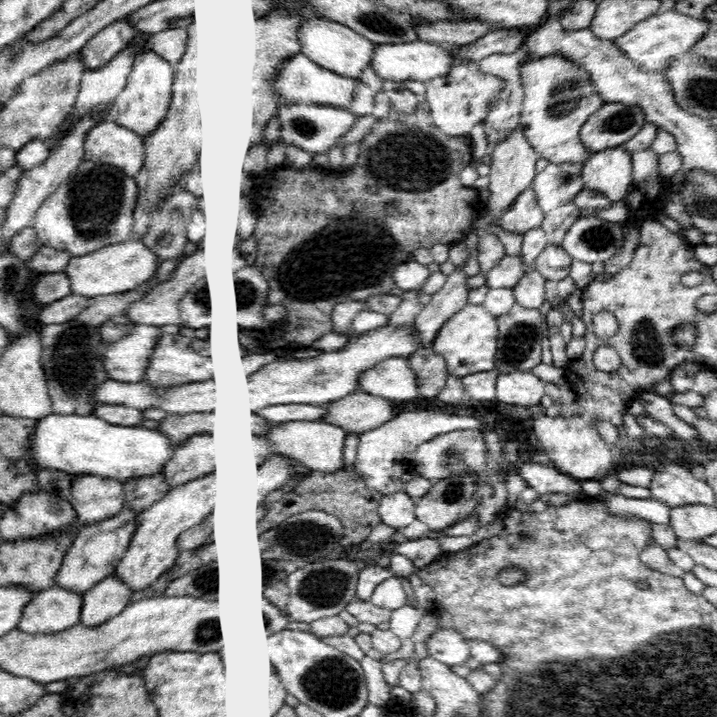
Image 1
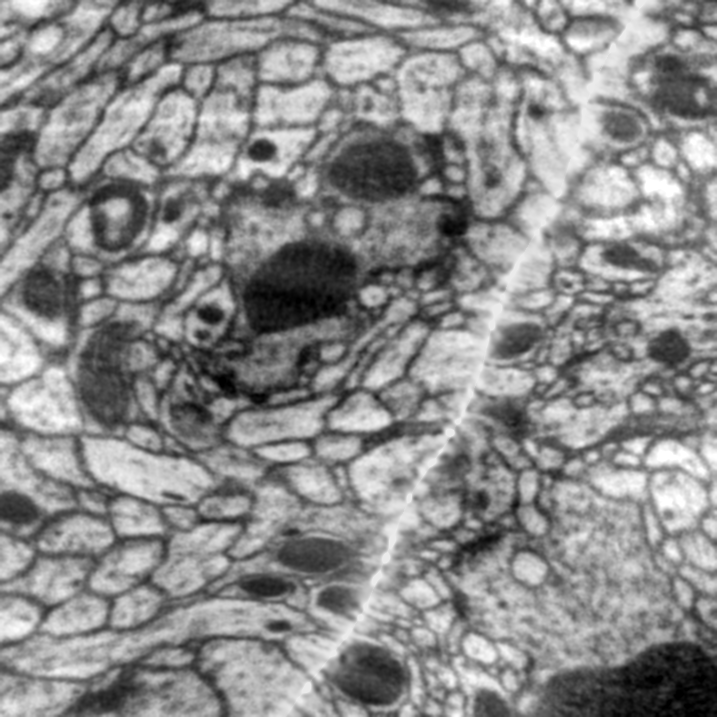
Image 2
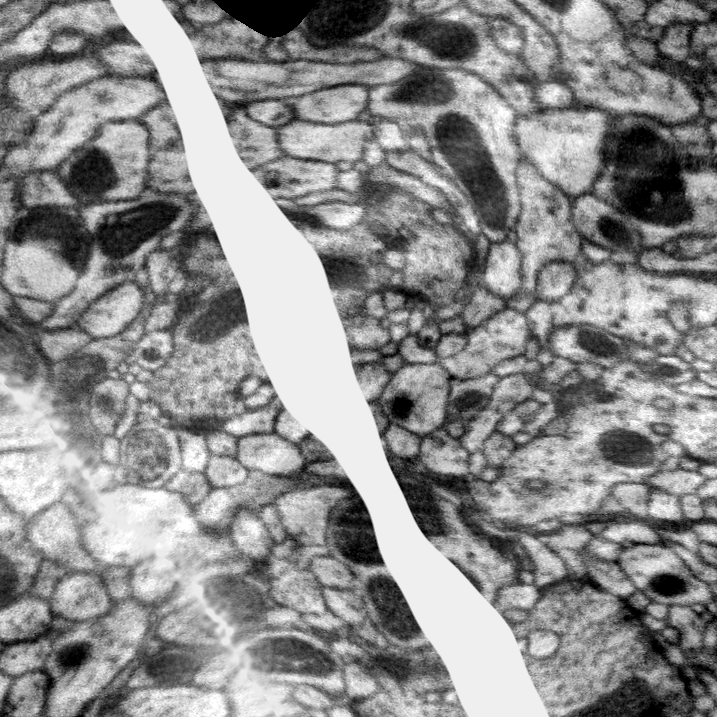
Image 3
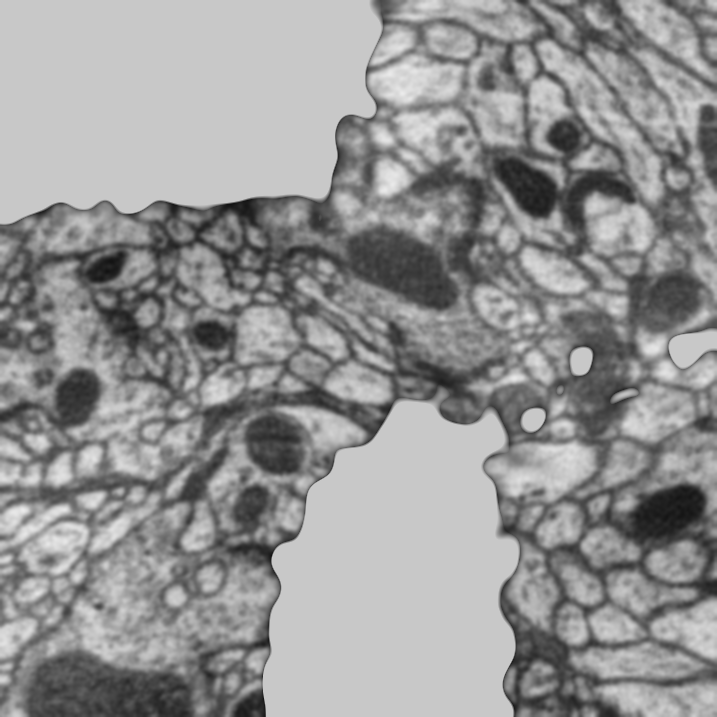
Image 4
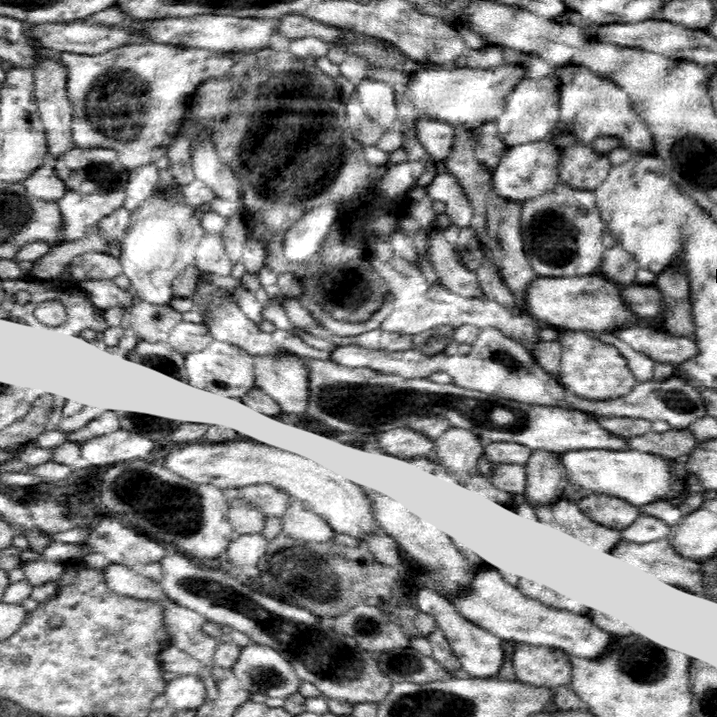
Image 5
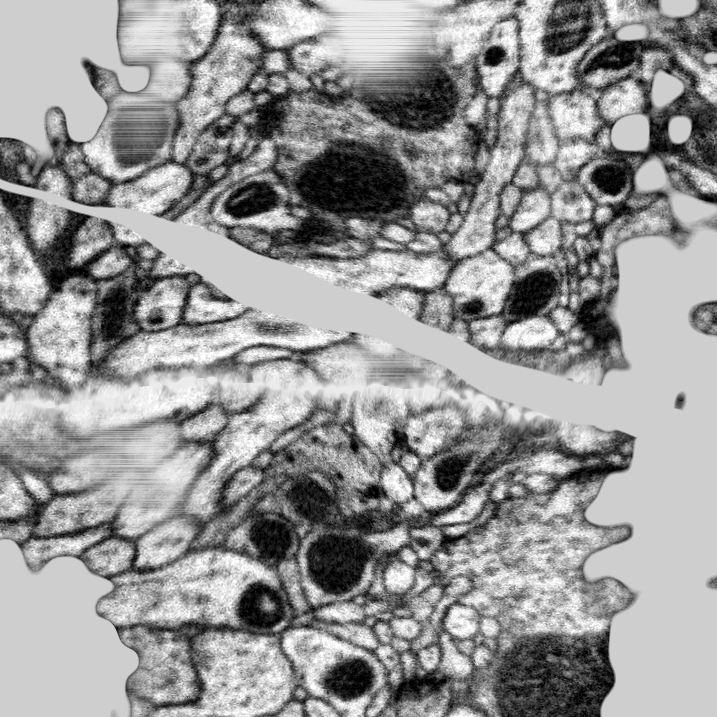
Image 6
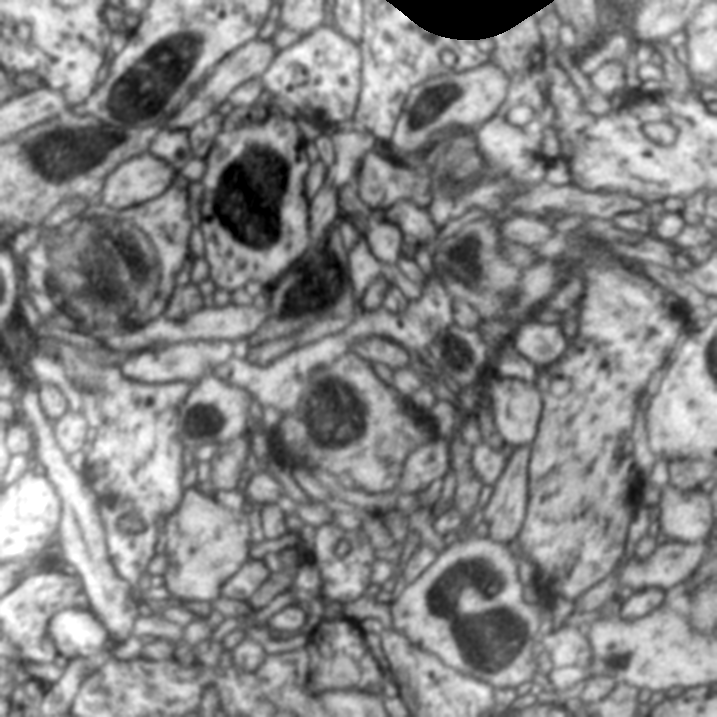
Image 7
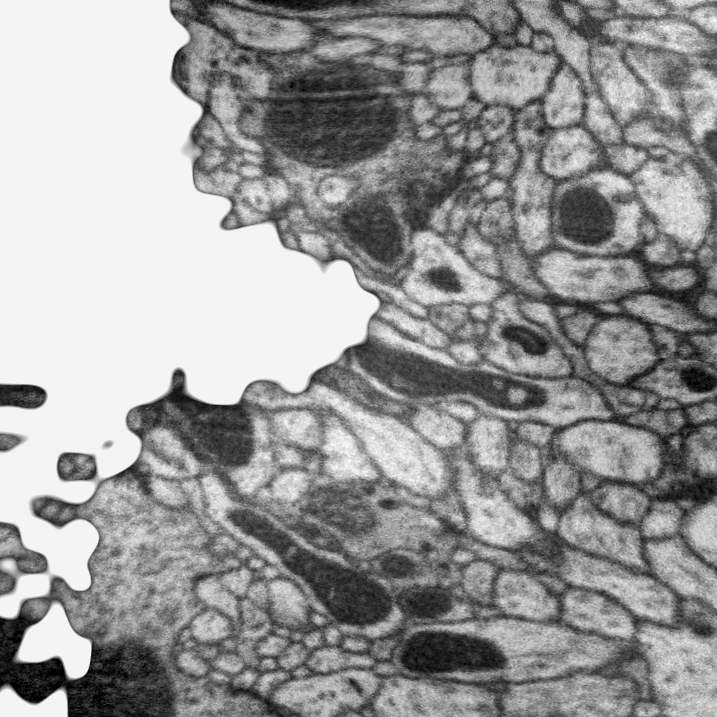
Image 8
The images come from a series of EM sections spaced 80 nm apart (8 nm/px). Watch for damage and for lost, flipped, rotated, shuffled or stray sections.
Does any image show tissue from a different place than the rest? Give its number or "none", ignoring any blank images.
7

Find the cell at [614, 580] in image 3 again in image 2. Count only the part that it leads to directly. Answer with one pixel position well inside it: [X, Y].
[617, 482]

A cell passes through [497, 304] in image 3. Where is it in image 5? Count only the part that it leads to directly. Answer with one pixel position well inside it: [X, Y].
[142, 183]

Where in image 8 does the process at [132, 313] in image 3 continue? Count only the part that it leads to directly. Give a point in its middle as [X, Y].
[587, 280]

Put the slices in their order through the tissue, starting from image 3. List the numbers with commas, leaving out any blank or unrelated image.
3, 4, 2, 1, 6, 8, 5

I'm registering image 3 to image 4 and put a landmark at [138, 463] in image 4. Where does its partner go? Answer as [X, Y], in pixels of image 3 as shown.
[562, 508]

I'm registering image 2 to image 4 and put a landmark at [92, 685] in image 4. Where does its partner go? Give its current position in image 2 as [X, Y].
[648, 686]

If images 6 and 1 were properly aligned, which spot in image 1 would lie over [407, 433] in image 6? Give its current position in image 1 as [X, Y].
[415, 458]

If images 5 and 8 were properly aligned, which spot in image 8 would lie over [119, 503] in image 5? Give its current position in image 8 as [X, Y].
[169, 411]

